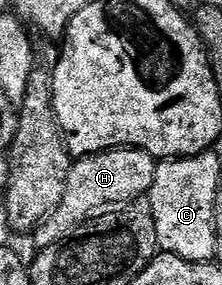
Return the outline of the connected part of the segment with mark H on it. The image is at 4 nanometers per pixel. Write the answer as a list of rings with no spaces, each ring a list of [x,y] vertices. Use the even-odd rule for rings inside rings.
[[[121,148],[118,150],[103,150],[97,154],[88,154],[85,158],[75,159],[68,167],[68,181],[64,184],[64,195],[60,201],[60,206],[56,213],[51,215],[50,220],[35,231],[37,247],[43,248],[59,242],[65,234],[76,229],[81,222],[88,221],[89,218],[107,211],[109,208],[116,208],[119,202],[128,202],[131,198],[147,195],[152,186],[152,180],[156,175],[157,159],[144,150],[133,150],[131,148]]]

